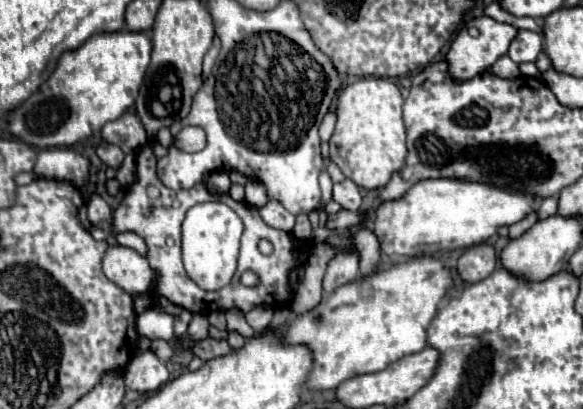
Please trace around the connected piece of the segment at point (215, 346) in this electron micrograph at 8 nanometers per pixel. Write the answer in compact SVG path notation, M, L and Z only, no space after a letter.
M207 336L207 338L203 338L203 340L193 342L191 352L193 352L197 358L201 358L203 362L207 362L207 360L211 360L211 358L229 354L229 352L231 352L231 346L227 344L227 340L215 340L215 338Z

